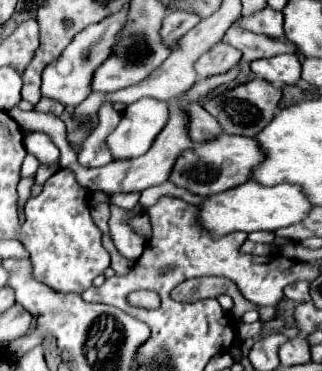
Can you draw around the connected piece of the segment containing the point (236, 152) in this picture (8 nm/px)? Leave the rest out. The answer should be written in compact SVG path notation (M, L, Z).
M222 135L206 145L194 145L194 149L186 151L174 165L170 173L170 181L186 187L192 193L210 197L222 193L226 189L238 187L250 179L252 169L264 159L264 151L256 139L240 137L240 135Z

